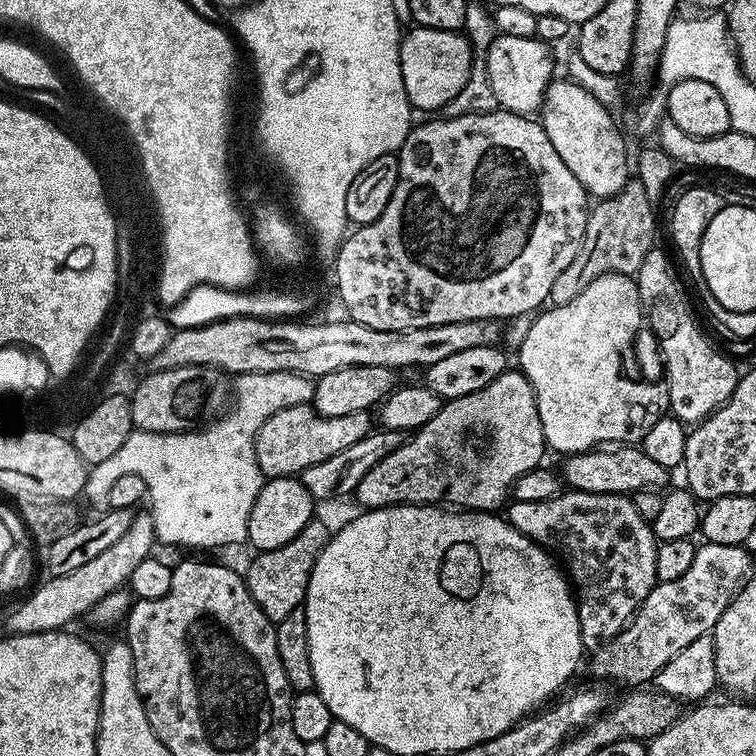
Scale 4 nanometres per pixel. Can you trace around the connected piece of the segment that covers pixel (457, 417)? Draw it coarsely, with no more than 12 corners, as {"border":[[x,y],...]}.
{"border":[[519,370],[444,400],[362,482],[389,504],[496,512],[541,467]]}

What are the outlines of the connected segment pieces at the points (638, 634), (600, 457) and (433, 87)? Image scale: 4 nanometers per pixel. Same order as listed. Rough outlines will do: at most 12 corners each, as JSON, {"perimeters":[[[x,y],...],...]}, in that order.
{"perimeters":[[[701,543],[592,656],[644,686],[709,635],[753,575],[747,547]],[[640,446],[567,457],[569,489],[623,496],[663,489],[669,469]],[[419,26],[400,42],[413,109],[444,110],[470,78],[460,32]]]}

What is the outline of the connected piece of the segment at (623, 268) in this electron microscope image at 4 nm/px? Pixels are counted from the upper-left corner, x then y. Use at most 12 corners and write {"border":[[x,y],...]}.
{"border":[[638,178],[591,205],[574,262],[548,300],[594,278],[635,277],[654,246],[654,201]]}

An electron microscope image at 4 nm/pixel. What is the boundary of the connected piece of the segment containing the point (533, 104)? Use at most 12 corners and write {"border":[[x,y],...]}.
{"border":[[498,35],[488,48],[499,107],[531,117],[554,79],[536,36]]}

